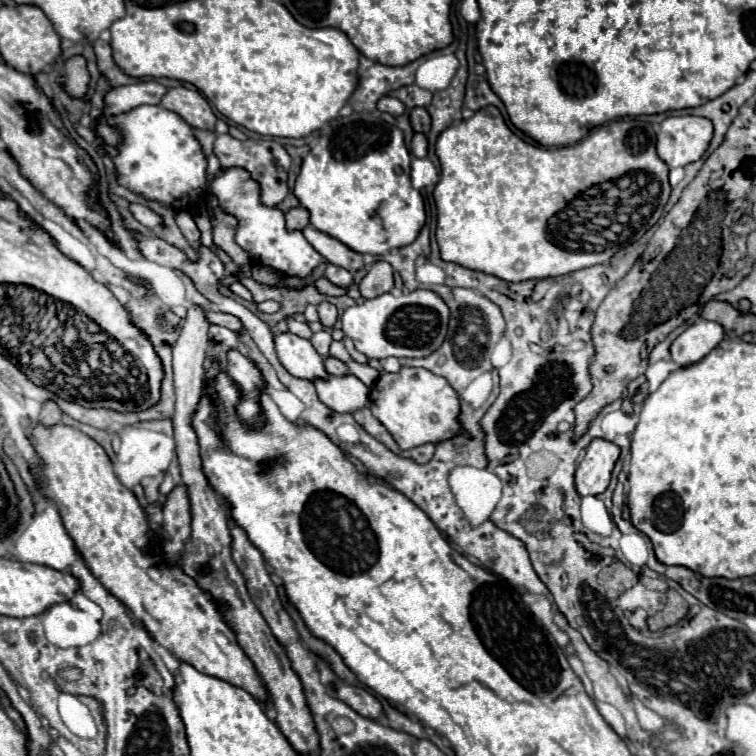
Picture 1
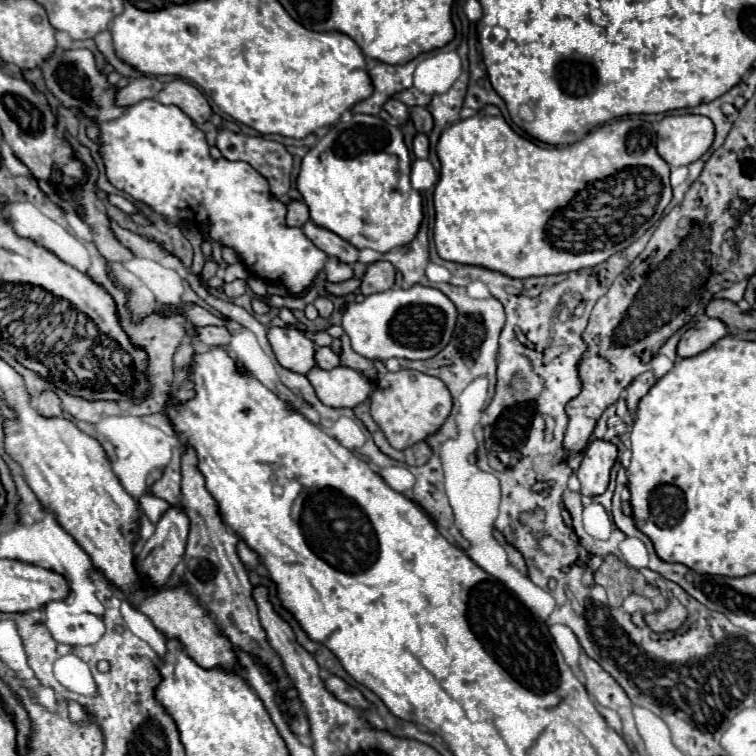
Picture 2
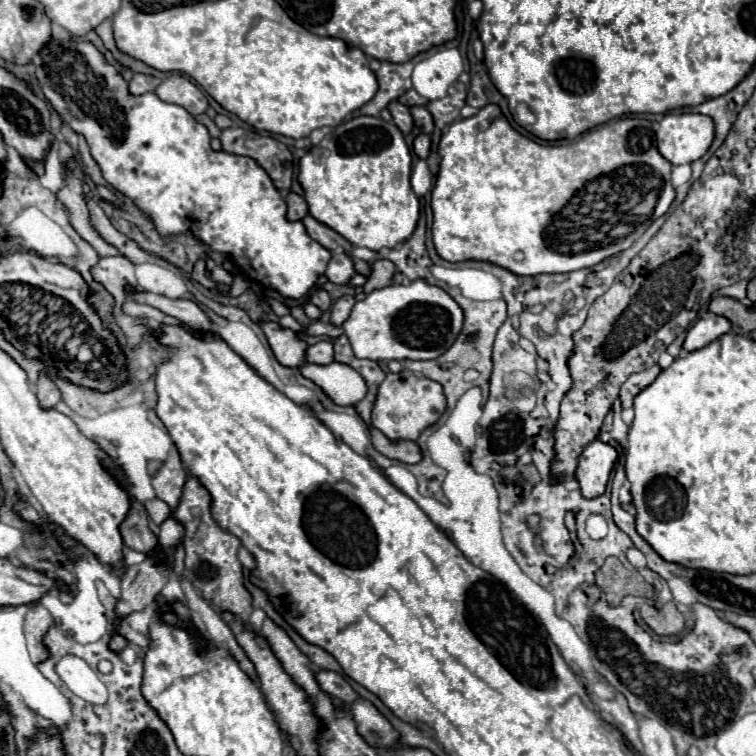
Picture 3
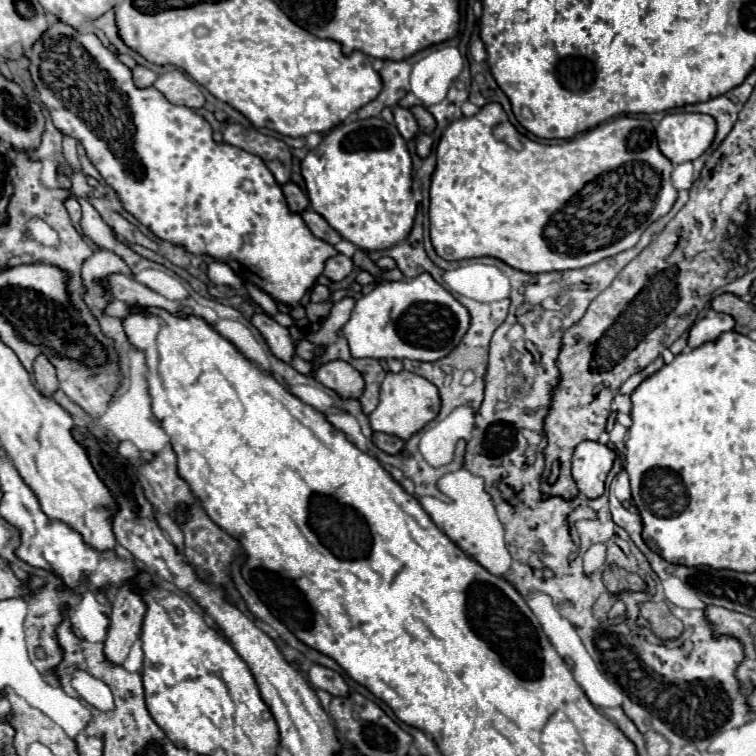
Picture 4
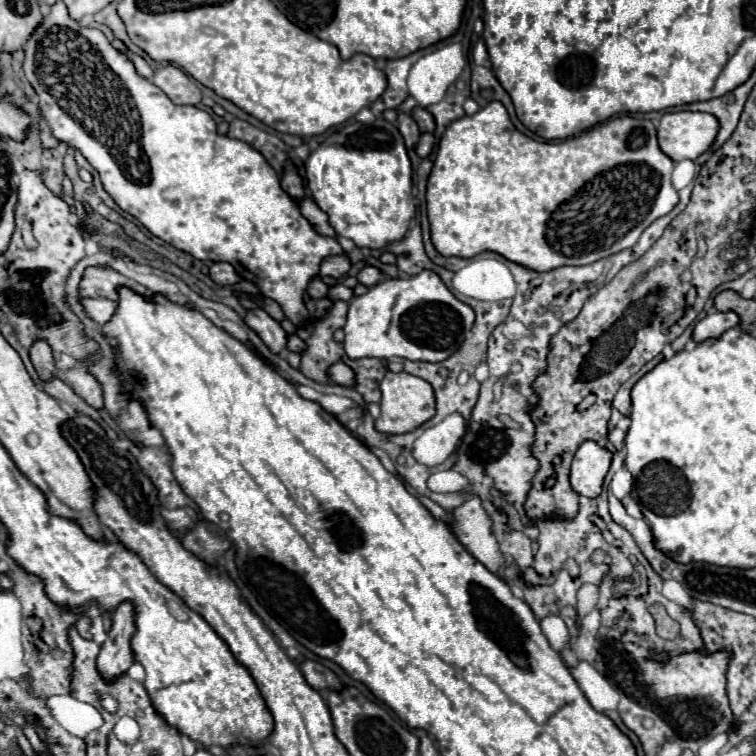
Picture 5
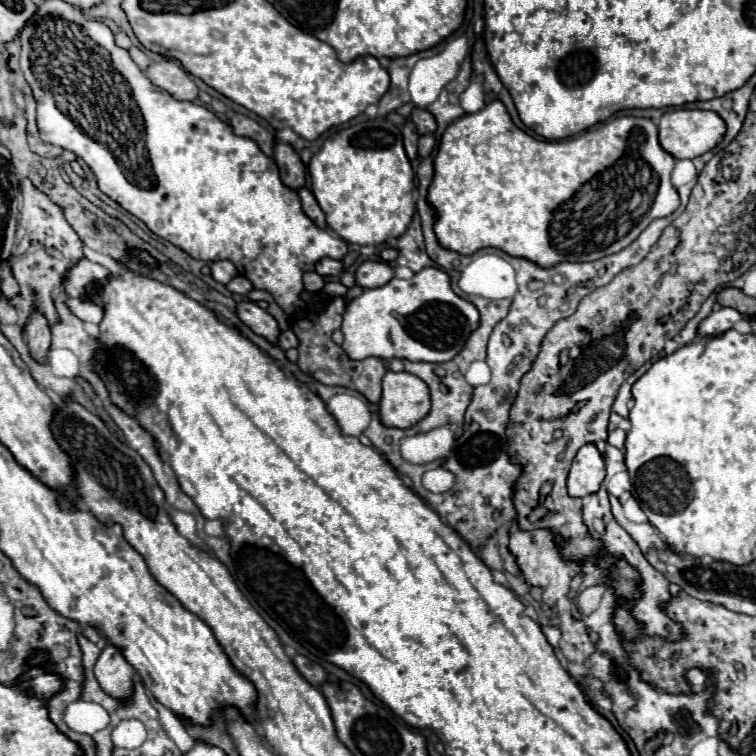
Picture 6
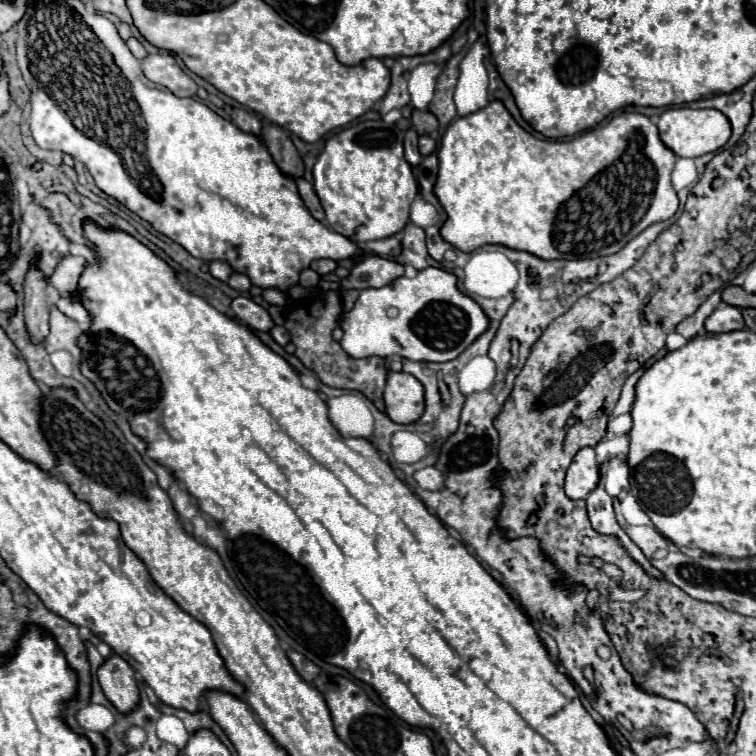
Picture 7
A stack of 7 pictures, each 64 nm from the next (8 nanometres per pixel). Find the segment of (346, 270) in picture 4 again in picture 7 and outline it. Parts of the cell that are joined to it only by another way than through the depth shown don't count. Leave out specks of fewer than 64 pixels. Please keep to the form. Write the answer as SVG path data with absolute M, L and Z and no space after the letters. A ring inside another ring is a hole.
M322 258L322 260L314 260L314 262L310 264L310 268L312 268L314 272L318 272L320 276L324 276L324 274L330 274L330 272L336 270L336 262L334 262L334 260L328 260L328 258Z

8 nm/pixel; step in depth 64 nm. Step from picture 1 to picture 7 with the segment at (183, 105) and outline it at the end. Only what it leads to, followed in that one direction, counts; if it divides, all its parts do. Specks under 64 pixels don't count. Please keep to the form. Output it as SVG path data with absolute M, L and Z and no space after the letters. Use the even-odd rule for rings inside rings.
M170 52L146 54L142 58L142 72L148 80L170 88L176 96L196 96L196 82L178 66Z

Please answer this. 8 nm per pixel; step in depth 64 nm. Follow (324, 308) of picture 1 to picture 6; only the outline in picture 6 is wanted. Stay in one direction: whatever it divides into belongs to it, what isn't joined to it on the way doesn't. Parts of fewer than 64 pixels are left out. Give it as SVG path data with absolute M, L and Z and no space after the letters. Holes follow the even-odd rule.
M306 272L302 280L304 280L304 288L306 288L308 292L318 292L318 290L322 290L322 286L324 286L322 276L318 276L316 272Z

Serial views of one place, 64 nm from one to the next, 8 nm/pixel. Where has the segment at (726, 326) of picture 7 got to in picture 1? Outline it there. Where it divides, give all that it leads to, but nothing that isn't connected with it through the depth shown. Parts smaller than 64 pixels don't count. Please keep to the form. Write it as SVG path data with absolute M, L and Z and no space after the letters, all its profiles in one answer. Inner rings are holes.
M696 320L688 326L672 344L672 360L678 366L688 366L702 360L710 350L714 350L724 340L724 328L710 320Z

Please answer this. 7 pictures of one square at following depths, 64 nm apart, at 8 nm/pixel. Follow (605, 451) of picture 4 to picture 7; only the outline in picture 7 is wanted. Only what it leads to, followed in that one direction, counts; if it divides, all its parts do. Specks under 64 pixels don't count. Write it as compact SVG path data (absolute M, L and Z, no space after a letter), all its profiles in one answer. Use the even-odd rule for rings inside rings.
M582 448L574 456L574 460L566 472L566 484L564 484L566 496L570 500L586 498L598 486L598 480L600 480L600 468L596 464L594 450Z

